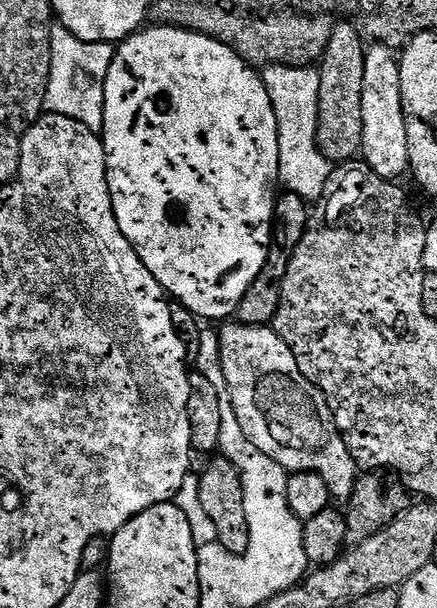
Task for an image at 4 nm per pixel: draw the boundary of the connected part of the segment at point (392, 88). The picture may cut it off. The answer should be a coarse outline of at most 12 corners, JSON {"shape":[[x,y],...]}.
{"shape":[[399,56],[363,62],[360,155],[379,178],[409,172]]}

